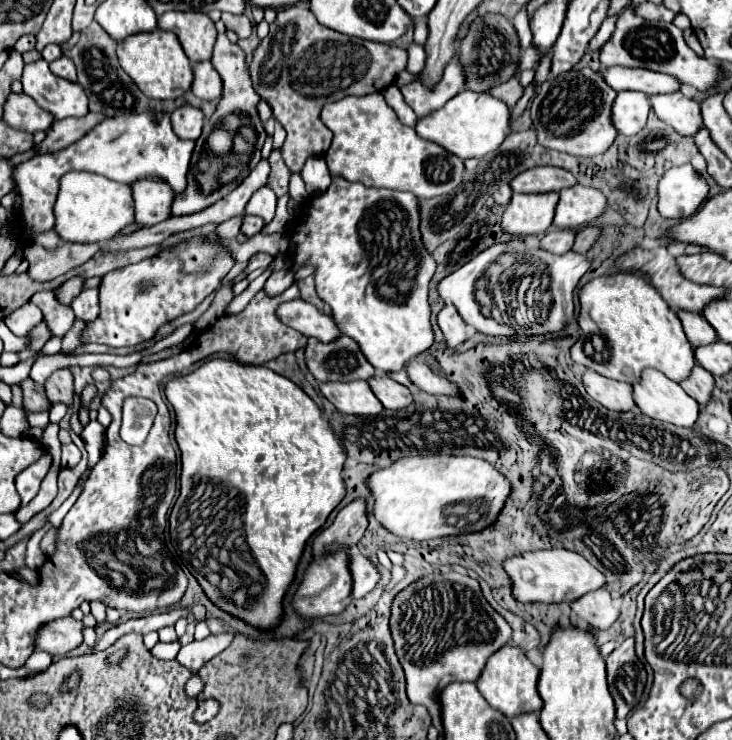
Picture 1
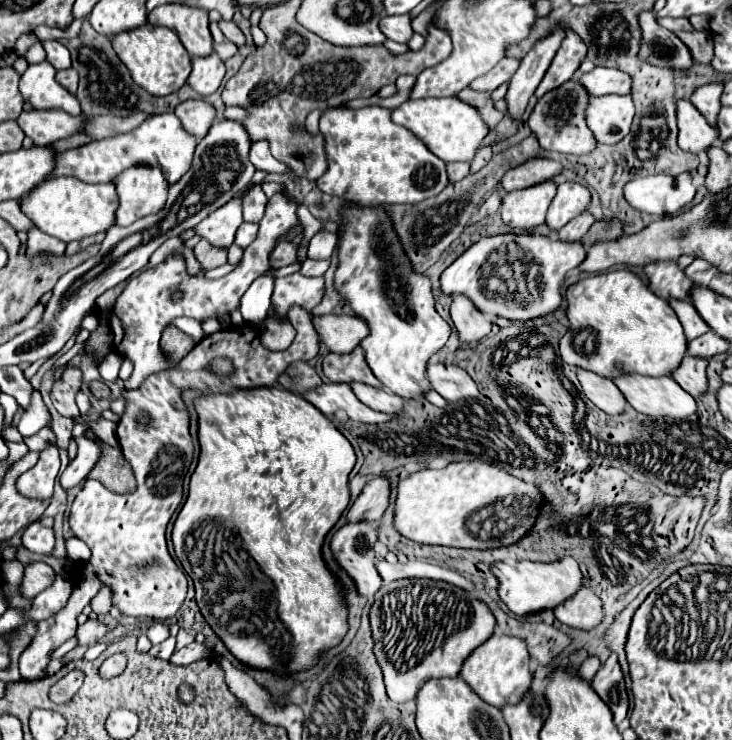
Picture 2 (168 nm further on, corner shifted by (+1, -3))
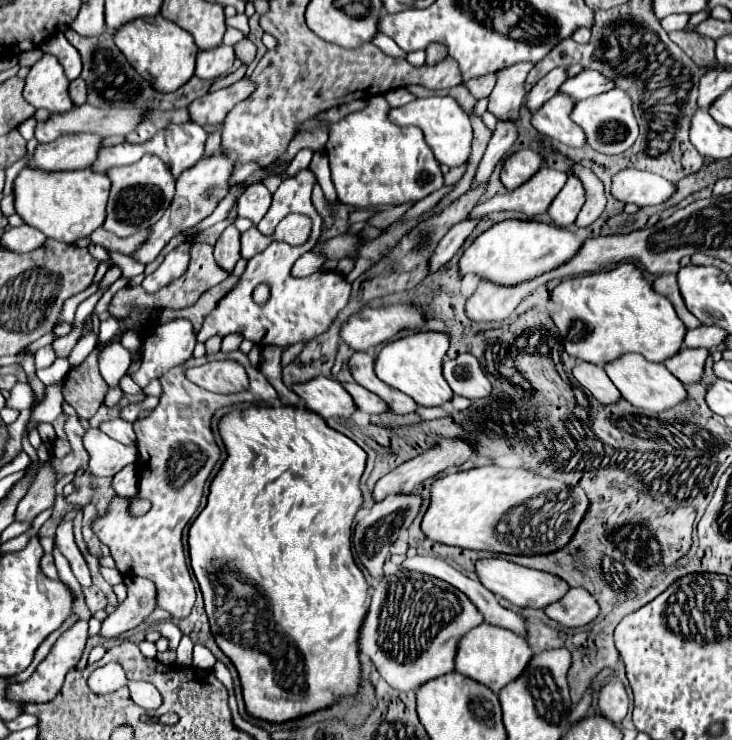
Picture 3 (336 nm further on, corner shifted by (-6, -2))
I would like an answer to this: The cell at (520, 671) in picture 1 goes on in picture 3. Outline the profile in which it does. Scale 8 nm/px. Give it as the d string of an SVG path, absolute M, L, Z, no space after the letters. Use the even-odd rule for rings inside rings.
M479 624L477 628L471 628L459 642L457 642L457 656L455 656L455 672L469 676L485 686L489 686L495 694L515 680L527 662L531 660L533 650L529 648L527 640L517 636L515 632L509 632L499 626L489 626L489 624Z

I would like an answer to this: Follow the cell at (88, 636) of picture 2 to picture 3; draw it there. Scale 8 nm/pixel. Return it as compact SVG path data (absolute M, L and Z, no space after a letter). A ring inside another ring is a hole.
M125 576L123 582L127 586L127 598L103 620L101 636L105 638L117 638L137 628L157 608L157 590L151 580Z

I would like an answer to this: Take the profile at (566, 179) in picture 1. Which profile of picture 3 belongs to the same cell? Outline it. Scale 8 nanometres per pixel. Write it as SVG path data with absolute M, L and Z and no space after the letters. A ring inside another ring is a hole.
M523 148L519 152L513 152L503 162L501 182L507 190L515 190L517 186L525 184L541 166L543 166L543 156L531 148Z

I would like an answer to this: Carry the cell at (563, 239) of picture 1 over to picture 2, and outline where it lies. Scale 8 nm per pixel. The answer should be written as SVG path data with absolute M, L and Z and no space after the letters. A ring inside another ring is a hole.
M586 211L586 213L578 215L576 219L572 219L566 227L562 227L562 229L558 231L558 237L560 237L560 241L566 241L566 243L580 241L580 239L588 233L588 229L590 229L592 223L594 223L594 217Z

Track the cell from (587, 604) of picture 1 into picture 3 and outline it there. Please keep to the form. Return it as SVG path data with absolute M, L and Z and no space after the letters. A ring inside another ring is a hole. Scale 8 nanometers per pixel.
M569 588L561 600L557 600L545 608L545 614L551 620L555 620L567 628L577 628L577 626L585 626L597 618L599 604L587 590Z

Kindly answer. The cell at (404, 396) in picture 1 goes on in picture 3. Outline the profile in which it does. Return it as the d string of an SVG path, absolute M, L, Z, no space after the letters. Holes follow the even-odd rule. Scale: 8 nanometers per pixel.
M353 382L353 384L343 384L343 388L347 388L347 392L353 396L353 402L355 402L357 410L367 412L367 414L383 414L383 412L387 412L385 402L381 402L379 396L365 390L363 386Z

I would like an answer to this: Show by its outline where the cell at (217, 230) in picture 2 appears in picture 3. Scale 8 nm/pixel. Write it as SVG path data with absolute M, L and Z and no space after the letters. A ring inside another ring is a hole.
M229 226L221 238L215 244L215 262L225 270L225 272L233 272L239 256L239 230L235 226Z

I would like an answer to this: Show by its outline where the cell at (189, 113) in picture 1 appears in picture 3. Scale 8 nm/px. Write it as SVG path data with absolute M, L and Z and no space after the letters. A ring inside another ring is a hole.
M241 78L239 82L235 82L223 90L205 94L189 104L191 120L197 122L199 126L221 124L225 120L225 116L229 114L229 110L235 104L239 104L241 100L245 100L247 96L251 96L255 88L257 86L249 78Z

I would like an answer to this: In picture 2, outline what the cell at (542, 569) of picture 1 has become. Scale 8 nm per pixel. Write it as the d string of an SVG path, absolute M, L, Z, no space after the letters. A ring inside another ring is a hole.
M564 557L552 563L540 563L540 561L494 563L492 573L500 581L500 587L498 587L500 599L506 603L506 607L514 615L530 615L544 609L554 609L562 601L570 599L582 587L582 581L584 581L582 571L572 557Z

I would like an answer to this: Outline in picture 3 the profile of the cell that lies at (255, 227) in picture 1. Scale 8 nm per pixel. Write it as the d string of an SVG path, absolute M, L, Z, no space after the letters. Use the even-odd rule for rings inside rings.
M253 226L251 230L247 230L247 232L241 234L241 256L243 256L245 260L249 260L251 256L255 256L255 254L259 254L261 250L265 250L271 242L273 242L273 238L263 236L263 234Z

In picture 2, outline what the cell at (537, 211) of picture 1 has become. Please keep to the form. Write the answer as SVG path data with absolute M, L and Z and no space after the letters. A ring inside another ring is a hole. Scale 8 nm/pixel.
M554 181L534 185L530 189L506 193L502 199L500 215L506 225L520 231L530 231L544 223L548 205L556 195Z

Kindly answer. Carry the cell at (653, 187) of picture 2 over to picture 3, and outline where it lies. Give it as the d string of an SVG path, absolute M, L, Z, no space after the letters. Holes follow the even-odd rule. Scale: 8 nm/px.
M621 170L613 176L613 184L611 184L611 194L613 198L629 204L637 204L637 206L655 206L661 204L665 200L669 200L675 192L675 184L671 184L669 180L653 174L653 172L645 172L645 170Z

